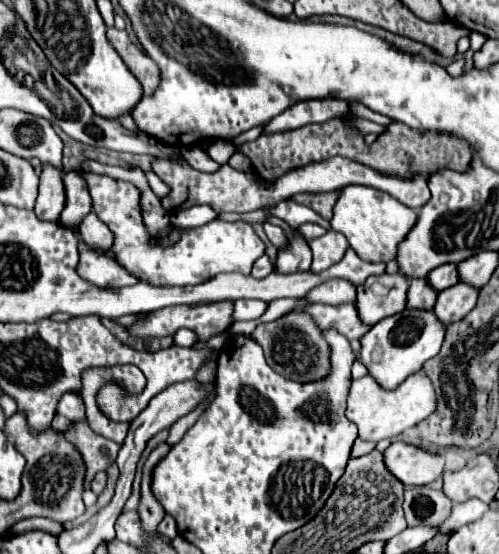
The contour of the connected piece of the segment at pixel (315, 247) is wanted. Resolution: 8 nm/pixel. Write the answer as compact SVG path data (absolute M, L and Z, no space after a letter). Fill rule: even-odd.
M328 230L324 236L310 240L310 248L312 248L312 254L314 254L314 262L310 266L310 272L320 274L322 270L340 262L342 254L348 250L348 246L350 244L348 244L346 236L338 234L336 230Z

